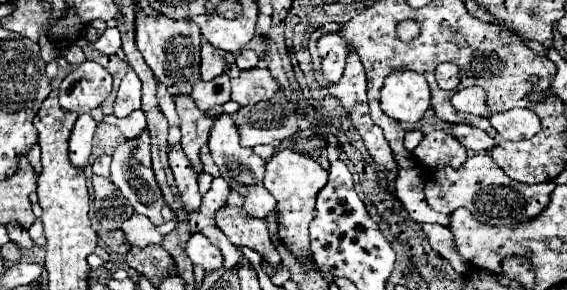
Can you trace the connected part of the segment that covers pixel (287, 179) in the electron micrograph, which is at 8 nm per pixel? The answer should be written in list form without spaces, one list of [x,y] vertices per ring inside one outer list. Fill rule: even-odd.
[[[282,150],[274,154],[266,164],[264,186],[276,198],[278,240],[286,244],[292,256],[296,256],[300,262],[314,262],[310,252],[308,226],[316,216],[316,196],[326,186],[326,182],[328,182],[328,172],[318,162],[310,162],[306,156],[296,154],[292,150]]]

